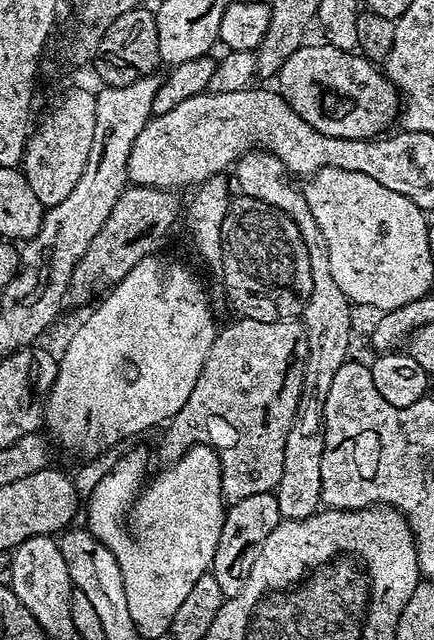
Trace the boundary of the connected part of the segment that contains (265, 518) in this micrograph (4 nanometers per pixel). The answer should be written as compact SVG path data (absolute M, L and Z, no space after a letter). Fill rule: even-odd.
M273 492L247 496L247 500L239 500L226 509L225 523L211 567L211 573L218 581L219 588L223 588L226 598L233 598L243 592L243 584L247 584L247 576L251 576L251 564L255 564L255 556L259 556L263 540L271 536L271 532L282 520L277 496Z

